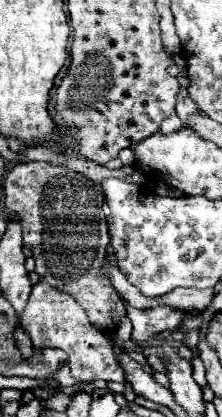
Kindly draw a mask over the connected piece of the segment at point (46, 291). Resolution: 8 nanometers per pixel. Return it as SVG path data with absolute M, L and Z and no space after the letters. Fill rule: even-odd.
M47 283L33 285L27 307L19 315L19 325L31 337L33 347L51 347L65 351L69 355L71 375L77 381L125 381L123 369L119 367L113 353L113 341L89 323L87 313L83 313L79 303L75 303L73 295L67 295Z

